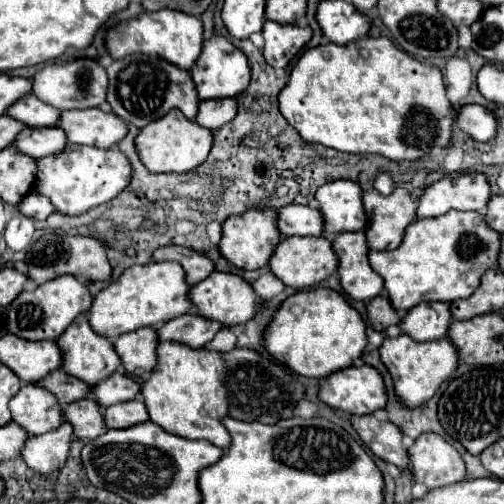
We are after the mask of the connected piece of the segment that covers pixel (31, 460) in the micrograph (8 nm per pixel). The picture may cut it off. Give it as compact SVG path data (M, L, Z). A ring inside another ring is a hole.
M61 422L57 430L51 430L39 436L29 436L27 444L23 446L25 456L21 452L21 458L35 472L49 474L51 470L65 466L71 440L73 440L71 426L67 426L67 422Z

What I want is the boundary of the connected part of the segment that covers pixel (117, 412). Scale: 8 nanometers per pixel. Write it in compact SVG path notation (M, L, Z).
M133 398L129 402L121 402L121 404L105 408L103 420L105 420L107 428L129 428L129 426L135 426L149 418L147 418L147 408L143 406L143 400Z

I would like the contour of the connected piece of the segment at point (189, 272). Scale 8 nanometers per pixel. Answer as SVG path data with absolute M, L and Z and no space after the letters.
M163 246L163 248L157 248L153 252L153 262L163 262L163 260L173 260L173 262L179 262L185 270L185 282L189 286L205 280L213 270L213 262L205 256L201 256L199 252L195 250L189 250L189 248L183 248L183 246Z

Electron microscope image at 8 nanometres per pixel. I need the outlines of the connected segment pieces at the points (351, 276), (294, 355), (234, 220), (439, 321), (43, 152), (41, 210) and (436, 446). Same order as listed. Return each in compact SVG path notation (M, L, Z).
M363 232L337 234L333 240L333 252L339 260L339 282L353 300L369 302L383 292L383 278L379 278L367 262L369 248Z
M311 288L295 292L281 302L263 332L263 348L275 362L299 376L327 378L329 374L351 366L353 358L361 358L367 346L365 338L365 324L359 312L351 308L339 292Z
M255 210L255 212L245 212L243 216L229 216L221 224L221 240L217 244L219 254L225 260L229 260L233 266L243 270L263 268L281 240L275 216L277 216L275 210Z
M421 302L413 306L401 320L399 328L415 342L439 340L447 334L451 312L447 302Z
M53 126L53 128L25 128L17 136L13 146L17 150L21 150L23 154L29 154L31 158L39 160L43 156L59 154L61 150L65 150L67 136L57 126Z
M33 190L23 198L23 202L19 204L19 210L29 218L45 220L49 214L55 212L55 206L51 206L51 200L47 200L47 196Z
M421 434L407 454L413 480L427 486L427 490L449 486L465 478L461 454L439 434Z

